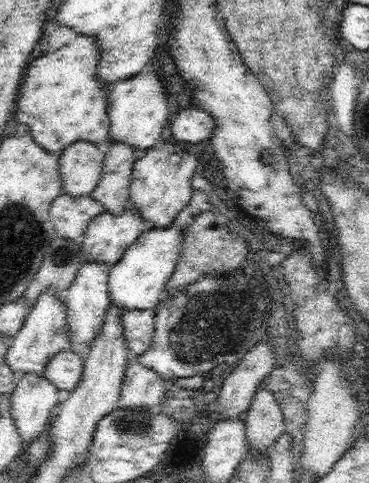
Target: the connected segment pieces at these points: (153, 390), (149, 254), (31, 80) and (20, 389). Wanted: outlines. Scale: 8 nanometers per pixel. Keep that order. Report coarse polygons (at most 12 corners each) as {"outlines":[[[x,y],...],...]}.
{"outlines":[[[128,362],[118,404],[156,409],[164,379]],[[149,228],[111,266],[111,302],[155,310],[184,228]],[[78,33],[27,67],[14,115],[44,150],[109,143],[100,49]],[[23,373],[9,396],[23,446],[46,430],[59,404],[47,378]]]}

